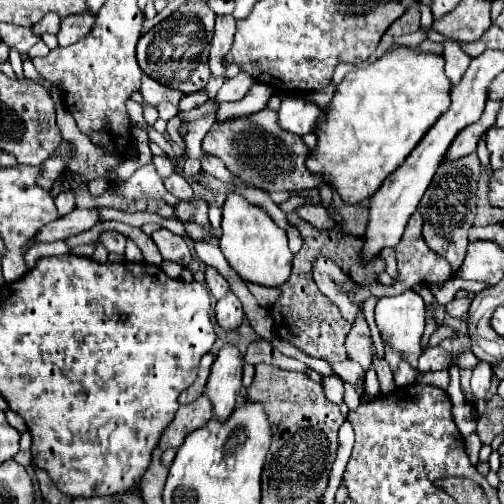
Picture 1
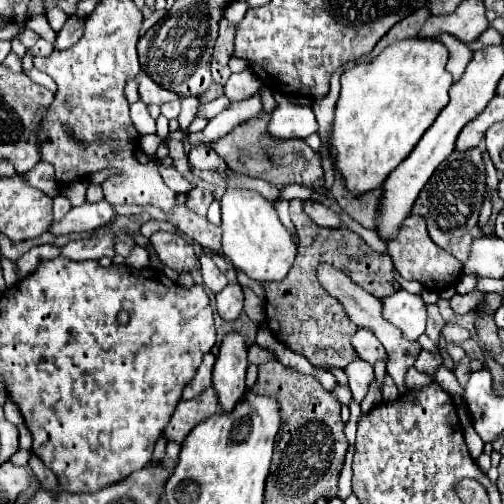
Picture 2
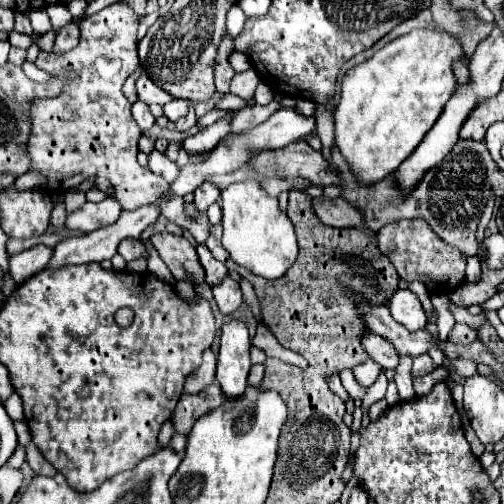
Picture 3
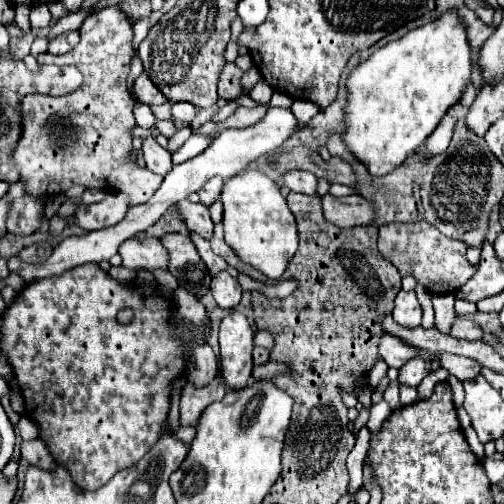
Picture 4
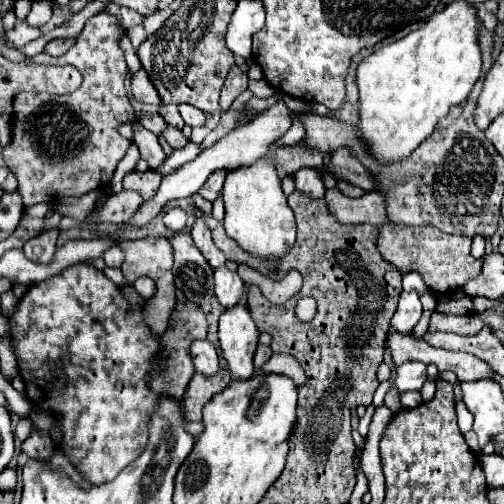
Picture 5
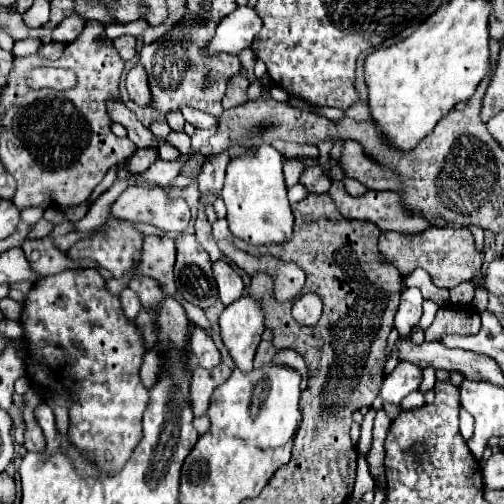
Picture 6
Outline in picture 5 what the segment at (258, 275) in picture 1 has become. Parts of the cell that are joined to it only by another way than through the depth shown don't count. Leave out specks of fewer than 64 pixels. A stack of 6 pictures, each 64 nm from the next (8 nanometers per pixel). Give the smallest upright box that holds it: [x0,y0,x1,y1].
[222,146,296,260]

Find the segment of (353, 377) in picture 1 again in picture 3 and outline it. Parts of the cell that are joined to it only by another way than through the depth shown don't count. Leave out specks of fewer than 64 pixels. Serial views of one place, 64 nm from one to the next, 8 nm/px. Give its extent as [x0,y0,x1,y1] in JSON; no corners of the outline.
[352,360,382,388]

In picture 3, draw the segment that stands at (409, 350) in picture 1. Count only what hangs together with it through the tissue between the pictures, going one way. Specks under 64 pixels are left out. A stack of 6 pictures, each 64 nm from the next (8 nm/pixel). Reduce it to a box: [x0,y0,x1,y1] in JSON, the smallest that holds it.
[388,290,426,332]

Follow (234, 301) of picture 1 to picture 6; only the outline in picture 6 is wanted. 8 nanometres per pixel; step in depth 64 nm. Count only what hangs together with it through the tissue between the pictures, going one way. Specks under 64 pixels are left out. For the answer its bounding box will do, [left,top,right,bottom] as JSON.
[212,260,244,306]

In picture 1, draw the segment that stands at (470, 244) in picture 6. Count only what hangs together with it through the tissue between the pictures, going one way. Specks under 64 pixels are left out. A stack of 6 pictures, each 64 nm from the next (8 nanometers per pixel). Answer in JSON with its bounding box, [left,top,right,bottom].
[350,212,452,302]

